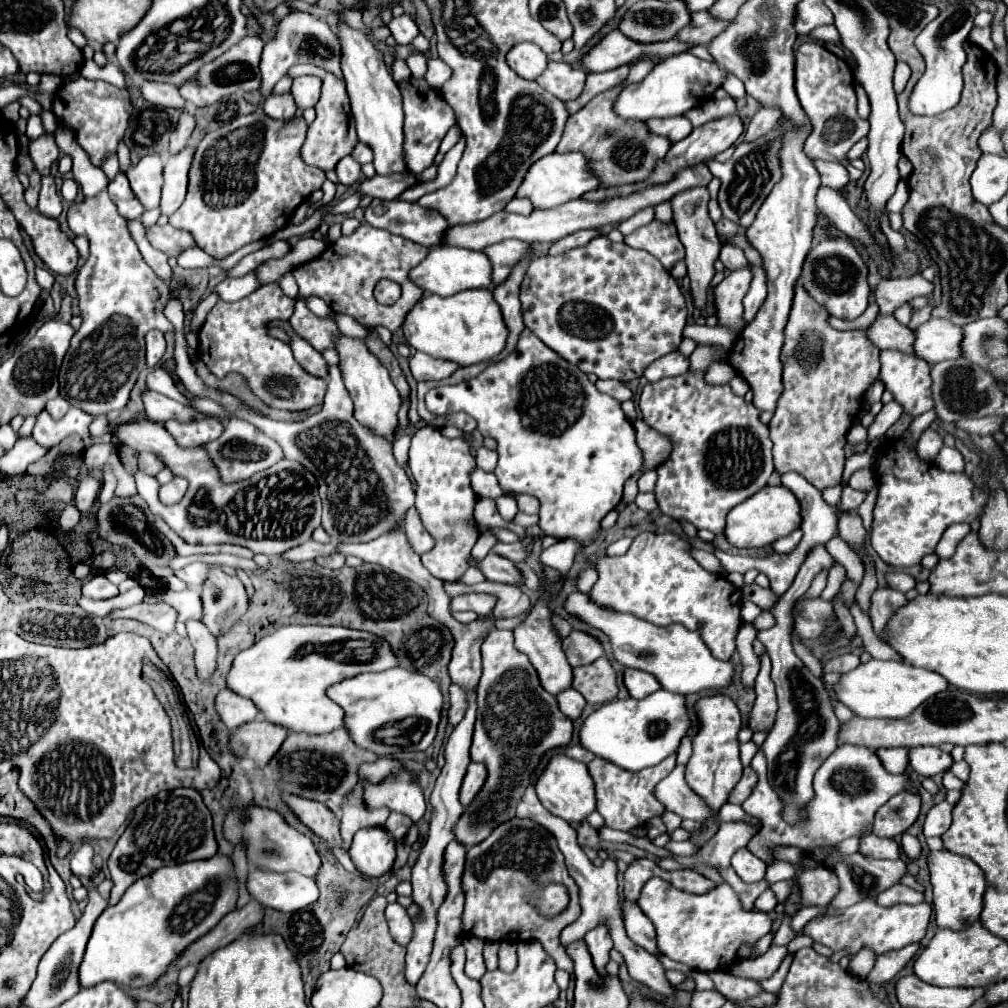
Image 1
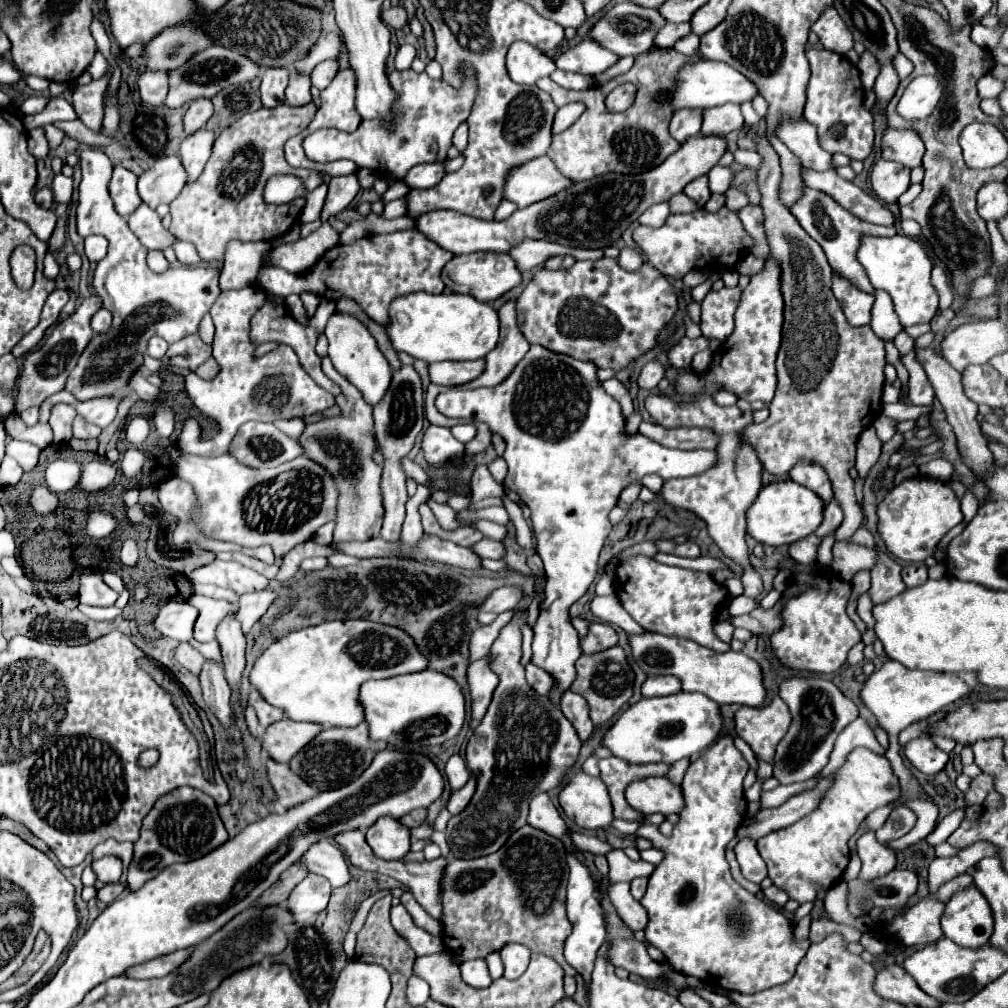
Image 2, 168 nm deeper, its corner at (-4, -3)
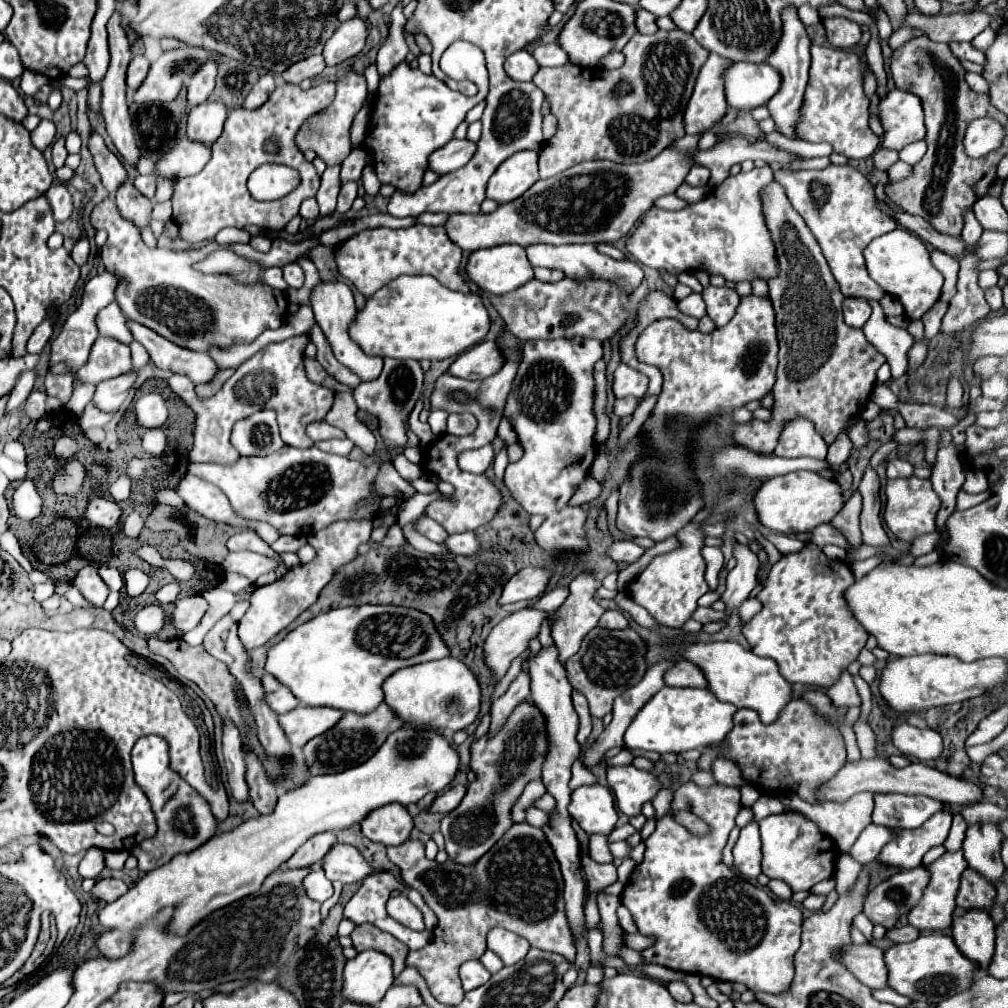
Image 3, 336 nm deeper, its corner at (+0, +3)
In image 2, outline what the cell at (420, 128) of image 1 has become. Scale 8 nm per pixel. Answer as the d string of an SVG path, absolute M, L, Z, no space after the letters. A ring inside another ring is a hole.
M392 71L388 75L390 85L398 93L396 109L400 117L396 119L392 131L380 133L378 121L362 121L354 133L344 133L338 129L318 129L304 139L304 151L312 161L328 163L336 159L350 159L358 167L368 167L376 173L388 171L398 179L404 173L420 163L438 163L446 159L446 151L452 145L452 133L460 123L468 119L472 97L476 95L474 81L460 89L450 87L446 81L434 81L426 73L408 71Z

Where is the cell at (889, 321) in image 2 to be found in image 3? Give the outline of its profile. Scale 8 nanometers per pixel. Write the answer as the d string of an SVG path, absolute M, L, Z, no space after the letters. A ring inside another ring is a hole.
M886 295L882 301L880 301L880 305L882 305L882 309L884 309L884 313L886 315L904 315L904 307L902 307L902 303L896 299L896 297L892 297L892 295Z

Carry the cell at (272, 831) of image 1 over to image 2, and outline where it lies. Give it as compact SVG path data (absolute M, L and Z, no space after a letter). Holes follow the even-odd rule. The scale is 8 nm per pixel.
M328 839L314 843L298 859L298 865L308 869L308 873L326 877L332 883L332 887L340 887L350 881L350 873L348 873L350 865L346 863L344 853L340 853L340 849L336 845L332 845Z

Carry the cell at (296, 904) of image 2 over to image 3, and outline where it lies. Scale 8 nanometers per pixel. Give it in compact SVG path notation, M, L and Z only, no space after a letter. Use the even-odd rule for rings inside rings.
M314 869L306 879L304 879L304 889L308 891L308 895L312 895L312 899L324 903L328 897L332 897L334 889L332 883L326 879L322 869Z

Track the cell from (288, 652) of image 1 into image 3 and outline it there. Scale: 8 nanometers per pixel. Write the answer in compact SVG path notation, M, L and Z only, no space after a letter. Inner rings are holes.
M358 605L358 607L332 609L328 613L322 613L298 625L278 645L274 645L268 651L266 671L276 675L276 679L280 679L280 683L290 687L294 695L306 705L340 707L342 711L368 713L384 701L382 683L394 671L416 665L416 663L442 659L448 655L450 655L450 649L444 643L438 629L434 627L434 621L430 615L418 609L398 607L398 605Z

